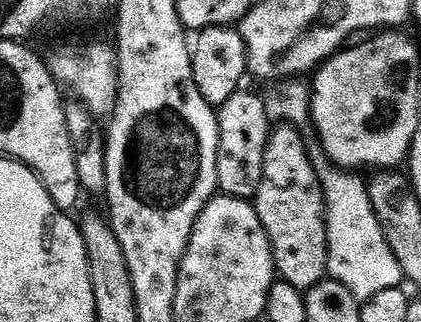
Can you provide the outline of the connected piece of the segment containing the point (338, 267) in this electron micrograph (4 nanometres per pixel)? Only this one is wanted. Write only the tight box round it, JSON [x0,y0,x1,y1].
[309,142,404,302]

